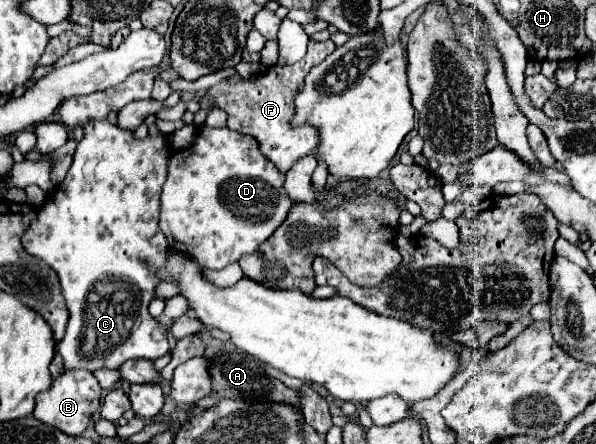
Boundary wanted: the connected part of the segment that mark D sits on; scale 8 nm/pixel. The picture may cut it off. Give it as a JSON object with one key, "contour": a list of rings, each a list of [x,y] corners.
{"contour":[[[200,127],[192,147],[172,153],[160,201],[160,229],[170,249],[194,257],[196,263],[206,269],[224,269],[242,255],[254,253],[282,225],[292,207],[292,199],[284,191],[284,173],[276,171],[260,153],[254,137],[240,135],[228,127]]]}

